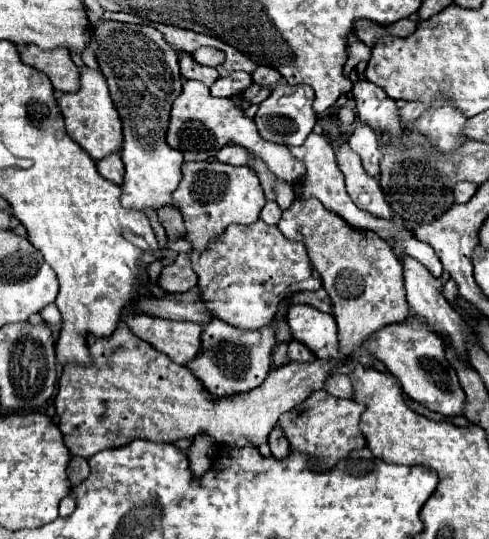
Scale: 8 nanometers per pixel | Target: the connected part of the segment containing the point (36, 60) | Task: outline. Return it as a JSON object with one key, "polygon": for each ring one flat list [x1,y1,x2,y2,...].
{"polygon":[[22,45,20,59,26,65,32,65,38,71,46,73,56,91,62,91,62,93,78,91,80,75,78,75,78,67,72,63,68,55,68,49,56,47,52,51,44,51,38,45]]}

